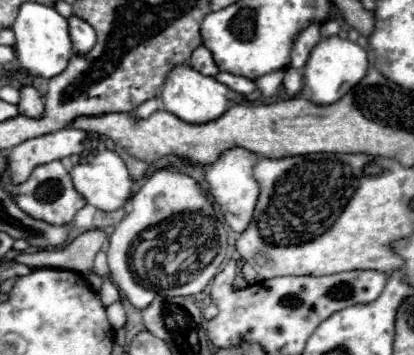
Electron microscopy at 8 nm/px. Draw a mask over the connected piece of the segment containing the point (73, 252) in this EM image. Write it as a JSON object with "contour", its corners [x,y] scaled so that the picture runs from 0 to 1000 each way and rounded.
{"contour":[[[222,645],[188,662],[169,690],[150,701],[97,701],[82,713],[48,713],[39,718],[39,735],[68,746],[72,758],[135,752],[135,758],[164,758],[164,763],[188,763],[193,775],[213,775],[232,713],[246,701],[256,679],[261,662],[246,645]]]}

